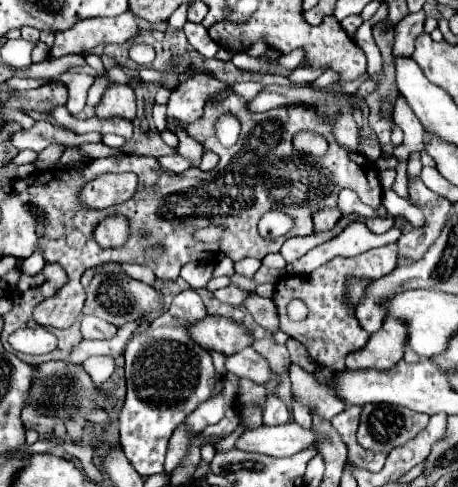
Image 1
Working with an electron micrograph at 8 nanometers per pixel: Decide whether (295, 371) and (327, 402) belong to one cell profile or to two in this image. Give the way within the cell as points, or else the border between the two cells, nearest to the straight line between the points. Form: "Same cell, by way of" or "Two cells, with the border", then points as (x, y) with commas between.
Same cell, by way of (311, 389)

